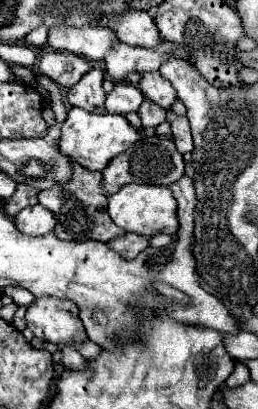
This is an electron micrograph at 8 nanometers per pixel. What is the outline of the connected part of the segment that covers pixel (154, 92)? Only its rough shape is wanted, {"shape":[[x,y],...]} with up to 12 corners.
{"shape":[[145,72],[141,92],[163,108],[177,100],[175,88],[159,74]]}

